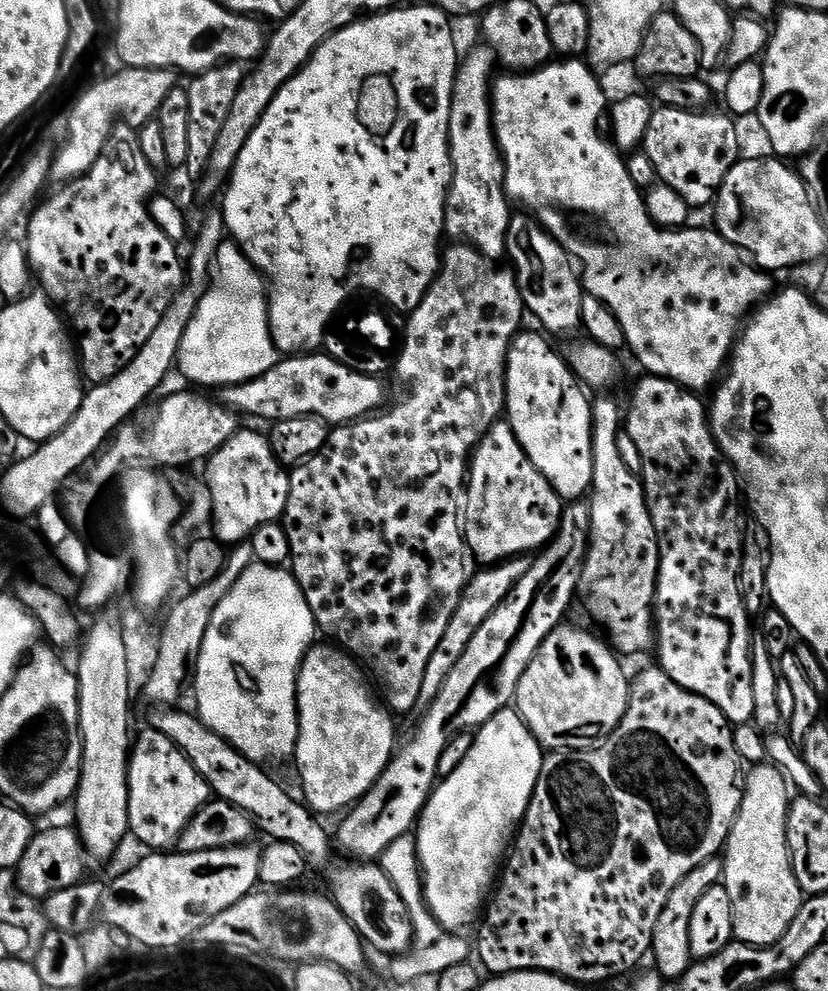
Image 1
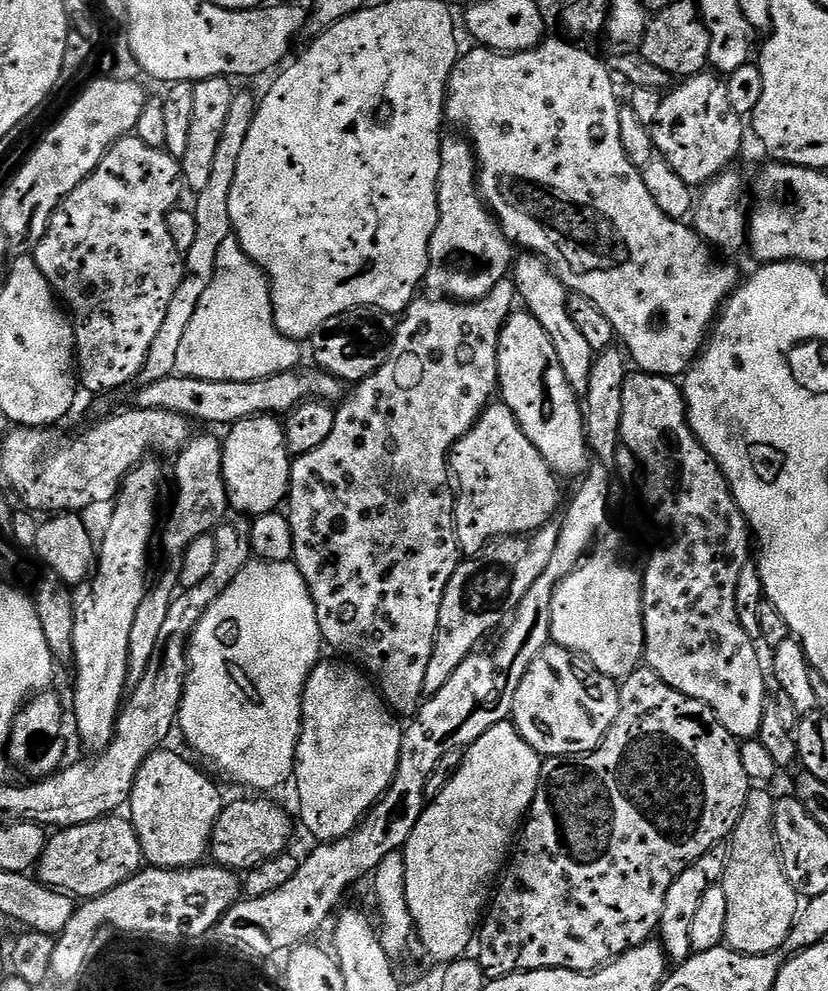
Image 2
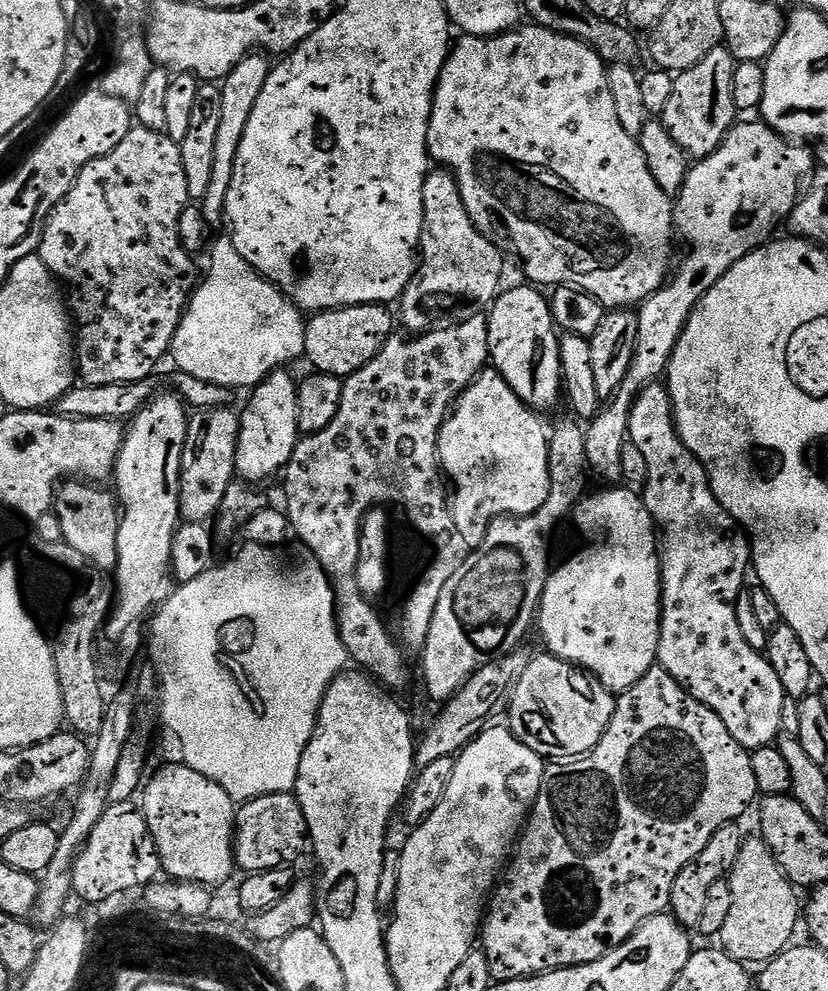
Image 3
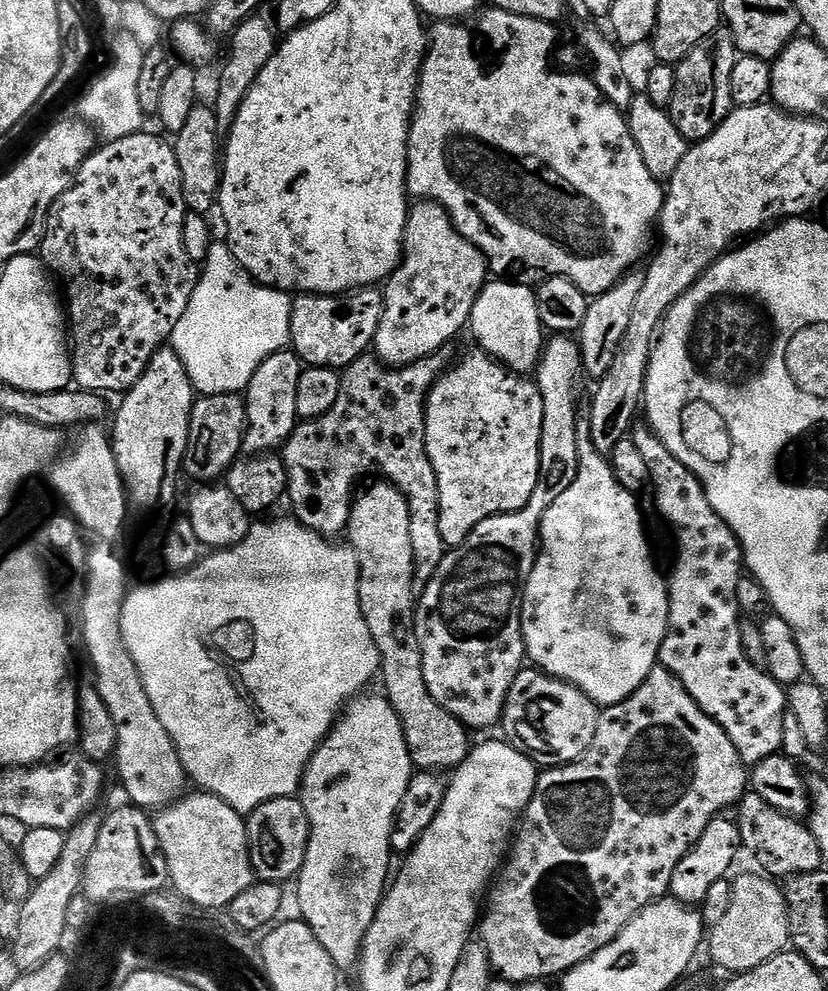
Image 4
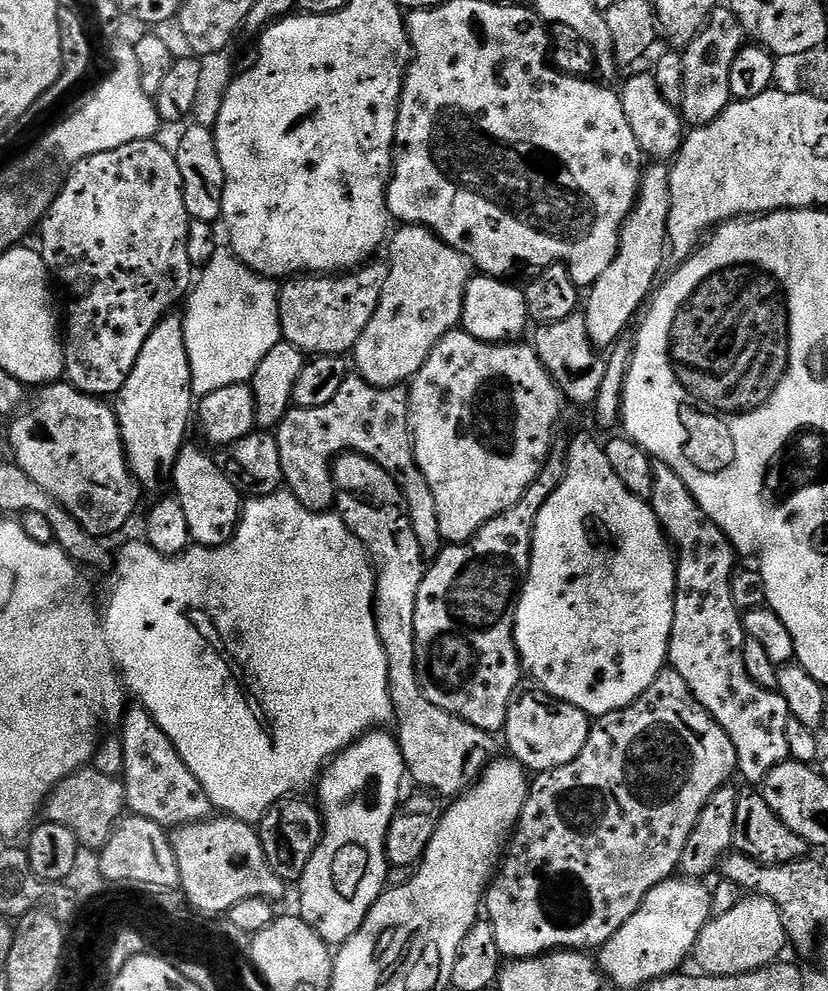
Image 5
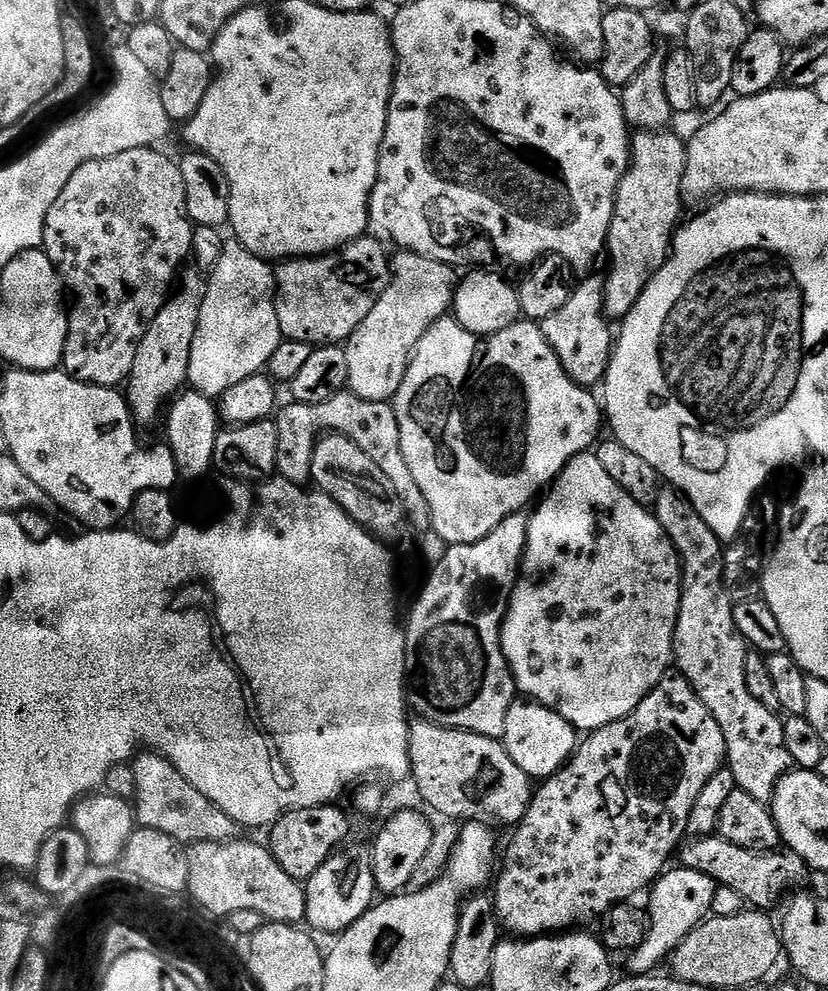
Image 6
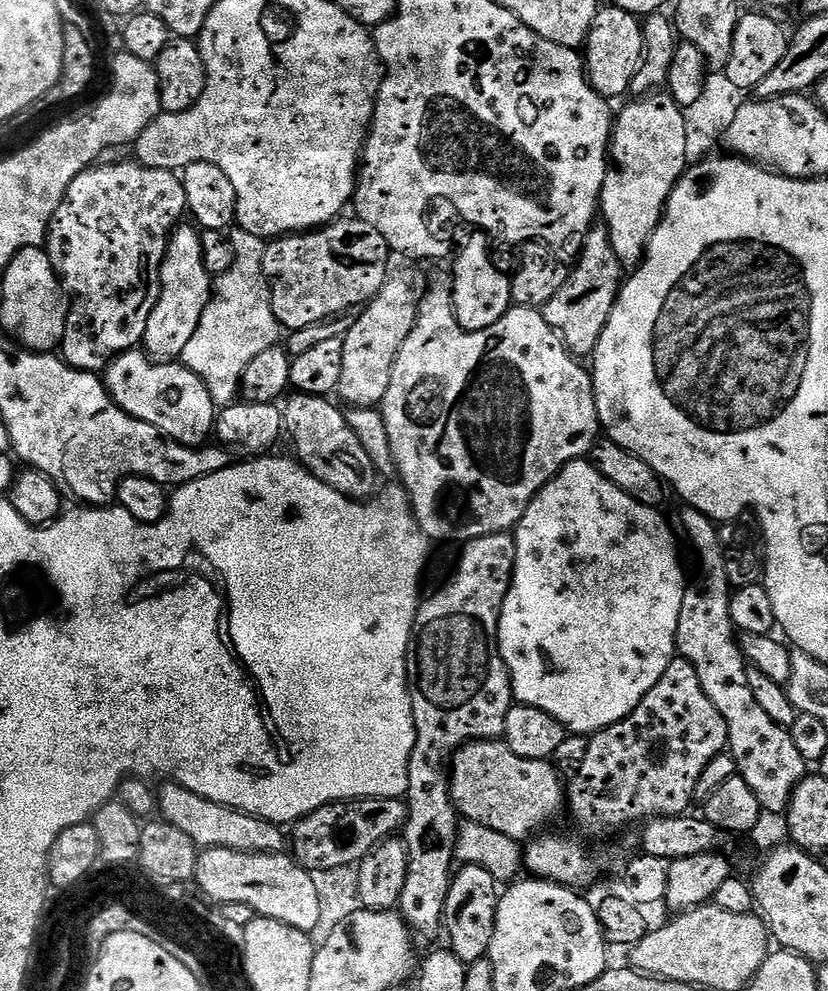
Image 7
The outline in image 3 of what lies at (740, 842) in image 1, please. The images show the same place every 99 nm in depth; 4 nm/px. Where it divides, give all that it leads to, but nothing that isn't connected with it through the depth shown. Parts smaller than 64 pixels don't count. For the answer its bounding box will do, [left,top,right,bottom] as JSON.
[718,838,802,966]

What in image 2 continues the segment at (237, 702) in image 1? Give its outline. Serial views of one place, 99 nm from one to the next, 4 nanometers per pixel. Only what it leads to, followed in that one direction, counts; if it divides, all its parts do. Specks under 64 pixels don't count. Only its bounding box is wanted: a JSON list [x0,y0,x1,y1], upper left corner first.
[178,559,322,788]

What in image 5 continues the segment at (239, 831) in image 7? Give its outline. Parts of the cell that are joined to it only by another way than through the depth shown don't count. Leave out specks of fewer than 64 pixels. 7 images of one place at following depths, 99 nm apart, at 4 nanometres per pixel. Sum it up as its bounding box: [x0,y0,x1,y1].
[118,708,214,830]

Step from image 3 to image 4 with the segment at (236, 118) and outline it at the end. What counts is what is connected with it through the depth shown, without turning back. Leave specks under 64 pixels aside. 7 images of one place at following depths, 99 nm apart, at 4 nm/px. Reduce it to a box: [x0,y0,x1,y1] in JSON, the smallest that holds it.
[214,10,278,134]

